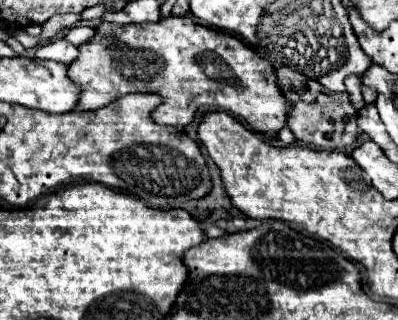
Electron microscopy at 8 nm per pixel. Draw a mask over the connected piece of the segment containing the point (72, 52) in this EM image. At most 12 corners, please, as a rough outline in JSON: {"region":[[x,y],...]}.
{"region":[[66,40],[34,48],[36,58],[70,64],[78,48]]}

